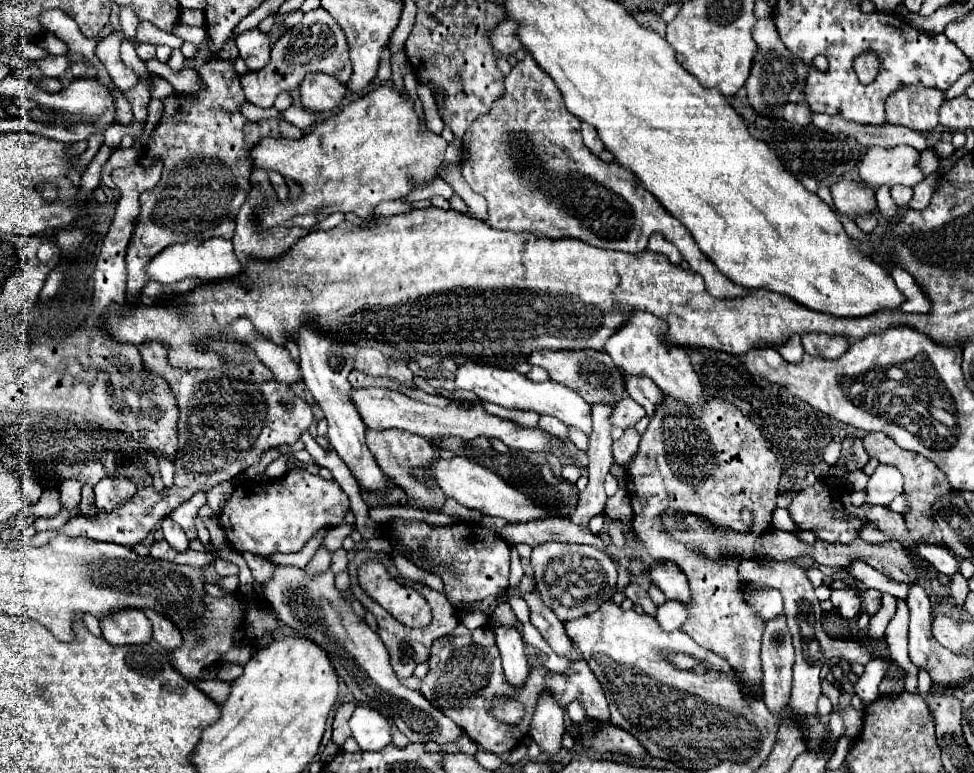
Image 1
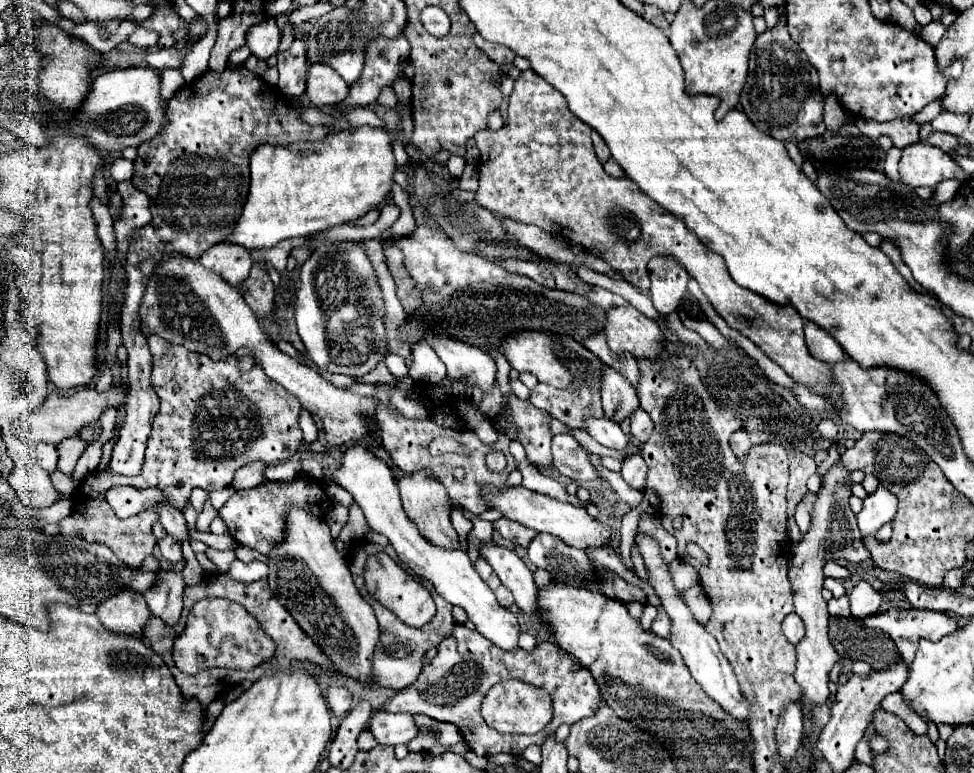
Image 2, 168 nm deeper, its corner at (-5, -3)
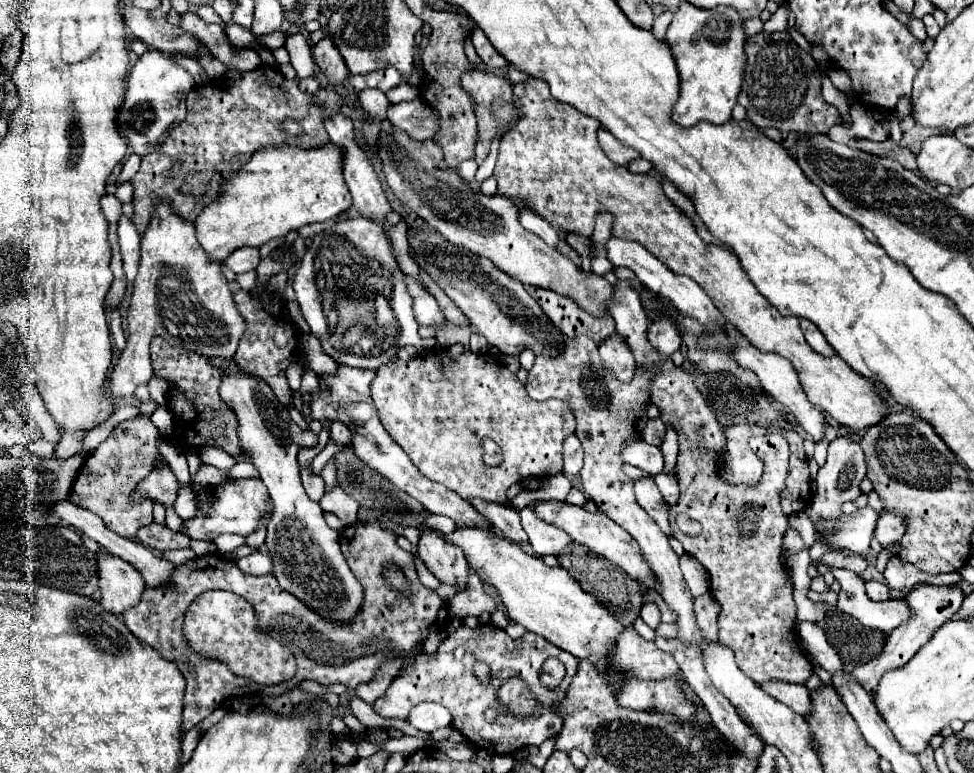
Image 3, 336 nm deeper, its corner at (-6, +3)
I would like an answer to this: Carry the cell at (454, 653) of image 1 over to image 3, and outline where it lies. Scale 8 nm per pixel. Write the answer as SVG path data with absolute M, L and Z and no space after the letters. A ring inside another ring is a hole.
M483 623L475 629L469 629L461 625L455 633L449 633L441 645L437 647L435 653L427 655L421 653L413 659L413 663L407 663L399 675L393 679L389 689L385 691L383 697L379 697L373 703L373 709L377 715L387 717L387 719L407 719L409 711L423 701L433 701L445 705L451 715L453 715L453 727L463 733L463 737L477 749L483 749L491 755L513 755L519 749L525 749L529 745L541 745L543 741L559 735L563 727L563 717L557 711L557 703L565 699L567 687L577 673L577 659L569 655L567 651L561 651L553 643L549 643L545 637L527 631L521 639L511 639L503 629L493 627L491 623ZM547 657L557 657L565 663L567 675L561 683L559 689L549 691L541 685L539 681L539 671L541 665ZM475 661L485 661L491 665L493 679L491 687L485 687L475 675L473 675L473 663ZM509 677L519 677L527 683L529 691L538 700L538 707L533 715L529 717L515 717L509 709L499 705L497 701L497 687L509 679ZM495 707L499 711L499 717L495 723L485 721L485 709Z

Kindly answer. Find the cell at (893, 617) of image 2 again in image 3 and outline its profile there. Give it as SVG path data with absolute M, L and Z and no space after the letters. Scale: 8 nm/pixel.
M832 568L831 573L841 585L837 609L855 617L865 627L889 633L911 617L911 611L909 607L905 607L905 601L871 601L865 595L865 583L857 573L838 568Z

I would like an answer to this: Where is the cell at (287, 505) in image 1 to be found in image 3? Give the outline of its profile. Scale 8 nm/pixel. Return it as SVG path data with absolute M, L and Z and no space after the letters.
M235 479L235 481L225 481L217 487L213 487L213 503L211 511L197 511L197 515L189 521L183 523L181 533L185 533L191 539L203 539L203 541L213 541L215 537L223 533L235 533L235 535L251 535L265 513L269 493L267 487L263 485L261 479Z

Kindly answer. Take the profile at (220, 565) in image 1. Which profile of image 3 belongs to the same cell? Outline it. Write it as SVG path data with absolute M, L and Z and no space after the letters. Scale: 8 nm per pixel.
M255 551L247 557L241 557L237 561L237 565L243 573L251 573L251 575L263 575L263 573L273 571L273 561L269 559L267 553L261 553L261 551Z

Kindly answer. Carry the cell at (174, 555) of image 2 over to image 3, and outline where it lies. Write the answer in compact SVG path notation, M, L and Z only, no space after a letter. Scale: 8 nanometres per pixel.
M151 523L151 525L141 527L137 531L137 541L143 543L143 545L147 545L149 549L167 551L167 549L187 549L191 539L187 535L181 535L177 531L171 531L165 525Z

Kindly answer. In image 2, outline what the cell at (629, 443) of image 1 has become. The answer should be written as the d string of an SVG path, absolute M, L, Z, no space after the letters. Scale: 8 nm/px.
M636 453L636 455L632 455L632 457L626 457L624 461L622 461L622 477L624 477L624 481L630 485L630 487L634 487L634 489L638 489L638 491L644 491L646 489L646 463L644 463L644 459L642 459L642 455L640 453Z

